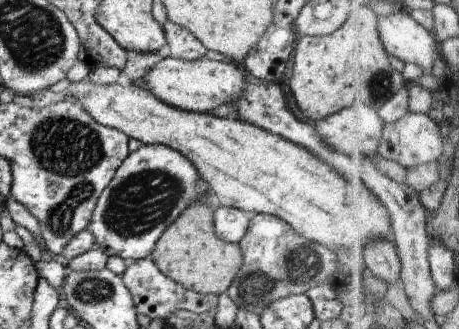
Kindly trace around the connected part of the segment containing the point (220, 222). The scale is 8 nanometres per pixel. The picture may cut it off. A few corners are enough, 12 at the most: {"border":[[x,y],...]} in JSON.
{"border":[[217,206],[215,236],[240,243],[249,228],[243,211]]}

